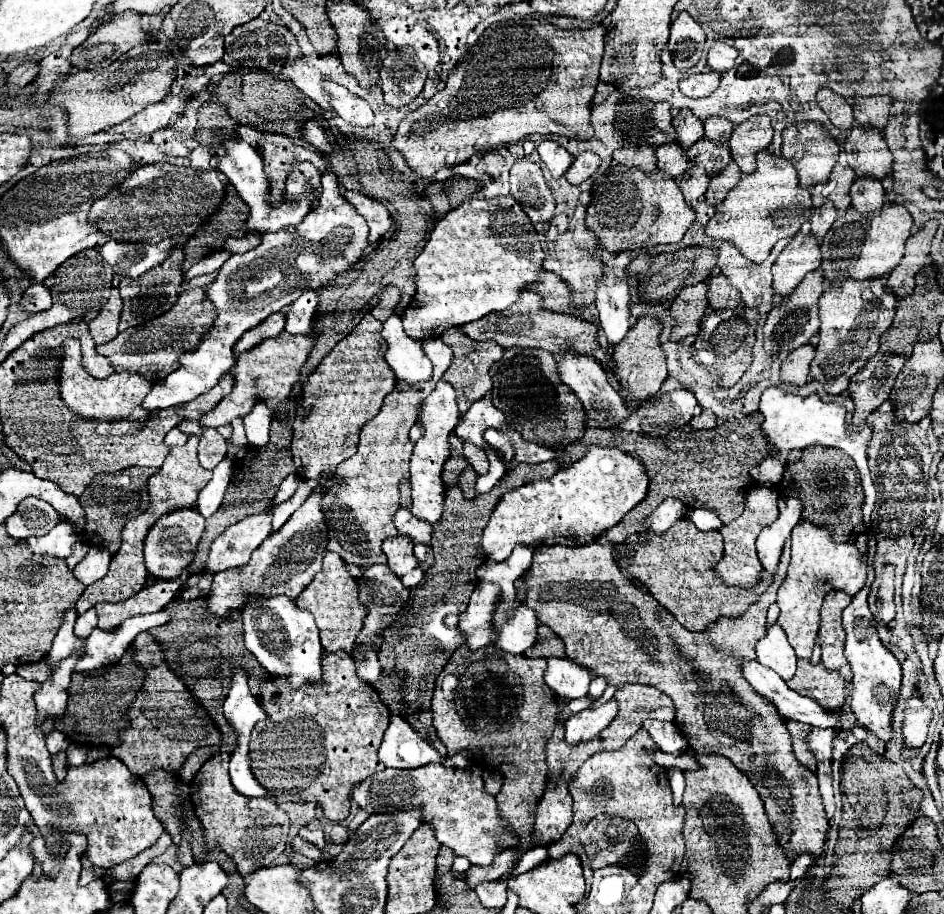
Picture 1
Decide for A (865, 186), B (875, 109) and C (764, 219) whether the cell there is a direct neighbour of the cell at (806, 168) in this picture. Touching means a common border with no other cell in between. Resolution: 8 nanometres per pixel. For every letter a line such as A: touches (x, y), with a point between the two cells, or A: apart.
A: apart
B: apart
C: touches (795, 172)

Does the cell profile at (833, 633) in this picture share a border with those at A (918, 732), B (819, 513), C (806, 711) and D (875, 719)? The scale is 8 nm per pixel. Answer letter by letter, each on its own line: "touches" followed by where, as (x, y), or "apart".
A: apart
B: apart
C: apart
D: touches (844, 632)

